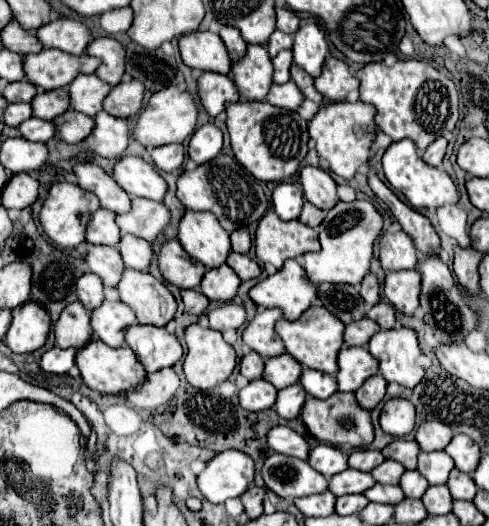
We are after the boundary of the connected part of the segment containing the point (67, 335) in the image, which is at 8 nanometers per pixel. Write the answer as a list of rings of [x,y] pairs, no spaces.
[[[73,302],[65,306],[61,312],[57,324],[55,324],[55,340],[59,348],[83,348],[93,336],[91,324],[89,324],[89,314],[87,310],[79,304]]]

